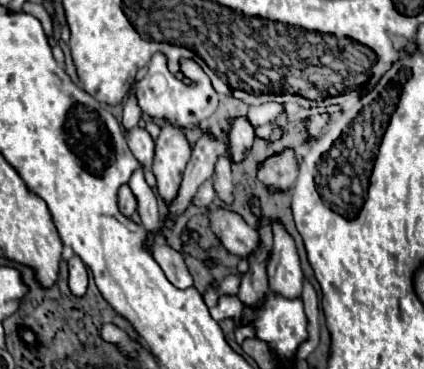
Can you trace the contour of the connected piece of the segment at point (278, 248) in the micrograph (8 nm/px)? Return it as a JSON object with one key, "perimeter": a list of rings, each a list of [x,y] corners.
{"perimeter":[[[277,219],[273,221],[273,237],[275,237],[275,243],[273,243],[271,259],[267,263],[271,291],[283,297],[299,297],[303,271],[299,265],[299,253],[297,253],[295,241],[287,233],[285,225]]]}

